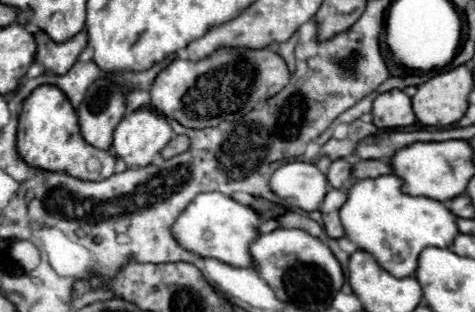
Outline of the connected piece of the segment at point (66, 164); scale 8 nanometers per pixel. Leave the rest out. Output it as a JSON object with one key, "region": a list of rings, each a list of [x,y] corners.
{"region":[[[42,85],[34,89],[32,95],[24,101],[16,147],[20,159],[34,169],[66,173],[82,181],[104,181],[114,173],[116,157],[112,157],[108,151],[92,149],[92,145],[80,137],[74,107],[54,85]]]}

